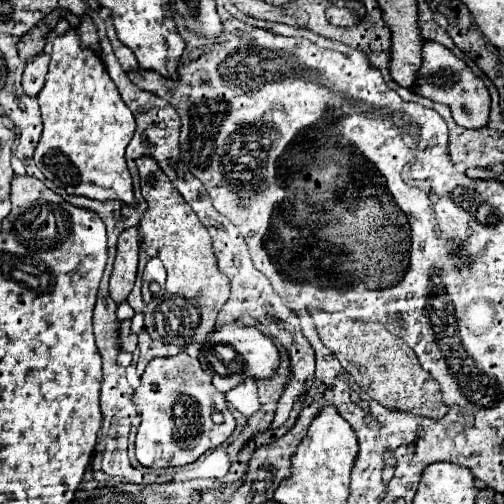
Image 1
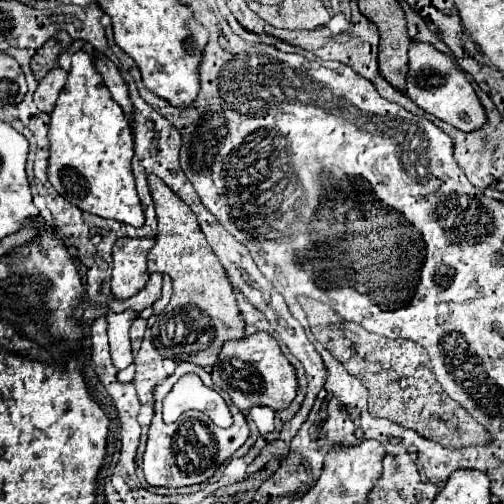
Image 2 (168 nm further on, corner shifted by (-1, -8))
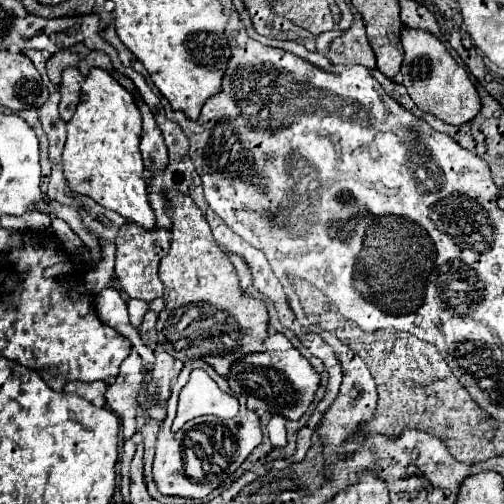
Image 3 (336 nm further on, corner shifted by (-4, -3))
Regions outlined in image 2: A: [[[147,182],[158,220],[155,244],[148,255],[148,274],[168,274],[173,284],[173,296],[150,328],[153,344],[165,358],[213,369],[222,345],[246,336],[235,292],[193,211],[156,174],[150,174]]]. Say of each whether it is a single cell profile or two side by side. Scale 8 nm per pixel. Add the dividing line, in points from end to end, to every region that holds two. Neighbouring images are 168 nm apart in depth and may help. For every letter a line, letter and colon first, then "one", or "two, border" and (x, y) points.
A: one

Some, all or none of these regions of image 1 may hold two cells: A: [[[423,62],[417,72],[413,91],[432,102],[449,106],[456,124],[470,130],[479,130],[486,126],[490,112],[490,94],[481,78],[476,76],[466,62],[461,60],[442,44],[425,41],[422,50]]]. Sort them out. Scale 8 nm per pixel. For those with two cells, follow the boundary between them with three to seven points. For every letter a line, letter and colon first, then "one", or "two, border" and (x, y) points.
A: one

